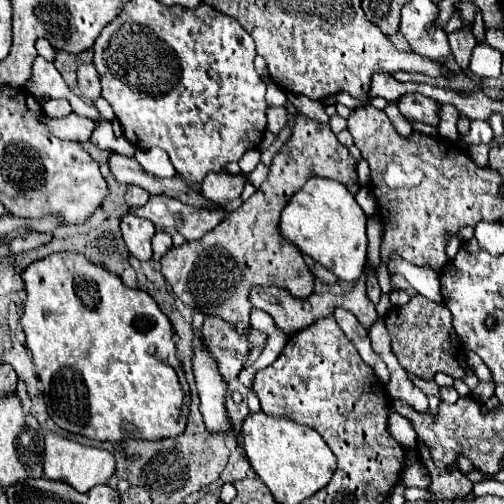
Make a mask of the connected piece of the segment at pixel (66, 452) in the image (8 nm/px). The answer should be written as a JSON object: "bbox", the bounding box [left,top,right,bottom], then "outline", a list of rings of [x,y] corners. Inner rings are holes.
{"bbox":[44,433,116,493],"outline":[[[46,433],[46,451],[44,451],[44,475],[48,479],[60,479],[74,487],[80,493],[88,493],[94,485],[104,485],[116,471],[116,461],[110,451],[96,447],[86,447],[56,433]]]}

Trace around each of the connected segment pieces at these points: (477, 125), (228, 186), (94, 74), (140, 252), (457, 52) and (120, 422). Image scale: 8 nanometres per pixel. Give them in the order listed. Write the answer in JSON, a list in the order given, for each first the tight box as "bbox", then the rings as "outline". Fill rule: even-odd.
[{"bbox":[458,119,494,147],"outline":[[[474,119],[474,121],[470,121],[468,133],[458,135],[458,141],[462,141],[466,147],[470,147],[470,145],[478,145],[478,143],[490,143],[492,137],[494,137],[494,131],[492,131],[490,123],[484,119]]]},{"bbox":[202,171,246,205],"outline":[[[220,171],[220,173],[210,173],[204,181],[202,181],[202,195],[206,199],[210,199],[212,203],[216,205],[222,205],[226,201],[232,201],[232,199],[238,199],[244,185],[246,185],[246,175],[244,173],[238,173],[238,175],[230,175],[226,171]]]},{"bbox":[78,63,102,99],"outline":[[[84,63],[78,67],[78,87],[82,97],[86,99],[98,99],[102,93],[100,87],[100,79],[98,79],[98,71],[94,67],[94,63]]]},{"bbox":[122,213,156,261],"outline":[[[126,213],[122,217],[122,235],[126,241],[128,251],[138,257],[140,261],[150,261],[152,259],[152,237],[156,233],[156,227],[148,219],[140,219],[132,213]]]},{"bbox":[448,29,476,71],"outline":[[[460,29],[460,31],[454,31],[448,35],[448,41],[450,41],[450,49],[456,57],[456,63],[460,65],[462,71],[468,69],[468,63],[470,63],[470,55],[472,55],[472,49],[476,45],[476,39],[472,35],[472,29]]]},{"bbox":[20,251,190,441],"outline":[[[72,251],[52,253],[30,263],[22,271],[22,279],[26,301],[20,323],[44,385],[48,415],[56,425],[100,441],[122,441],[128,437],[164,439],[184,433],[190,405],[188,383],[176,357],[170,319],[146,291],[126,287],[118,275]]]}]

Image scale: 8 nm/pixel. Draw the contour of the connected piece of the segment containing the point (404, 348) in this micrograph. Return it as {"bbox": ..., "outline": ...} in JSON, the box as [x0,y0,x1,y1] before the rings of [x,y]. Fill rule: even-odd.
{"bbox":[386,295,478,389],"outline":[[[416,295],[410,299],[410,303],[402,307],[392,307],[386,317],[386,329],[392,339],[392,353],[396,355],[398,363],[412,375],[418,375],[422,379],[434,379],[436,373],[446,373],[454,379],[460,379],[474,389],[478,385],[478,377],[468,367],[468,357],[464,347],[460,345],[460,339],[456,337],[456,331],[452,329],[450,313],[446,305],[438,305],[422,295]]]}

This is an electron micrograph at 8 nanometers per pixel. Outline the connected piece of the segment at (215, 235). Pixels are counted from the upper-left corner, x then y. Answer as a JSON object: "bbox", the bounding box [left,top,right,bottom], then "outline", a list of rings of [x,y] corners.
{"bbox":[162,113,360,335],"outline":[[[298,113],[294,117],[292,135],[280,149],[280,153],[274,155],[270,171],[266,181],[258,187],[258,191],[244,201],[236,211],[228,213],[224,221],[212,231],[208,231],[204,237],[196,241],[186,241],[180,247],[172,247],[162,259],[162,275],[172,287],[172,293],[186,305],[192,305],[200,309],[204,315],[214,315],[226,319],[230,325],[236,327],[236,331],[243,335],[250,333],[250,314],[252,306],[248,301],[248,293],[256,285],[276,285],[288,289],[294,297],[308,297],[314,291],[314,275],[308,269],[308,265],[302,259],[302,253],[292,245],[288,239],[280,237],[280,213],[286,207],[286,201],[312,177],[326,177],[340,181],[350,193],[356,193],[360,189],[358,175],[356,175],[356,161],[350,155],[350,151],[336,139],[336,135],[330,131],[326,123],[320,123],[316,119],[308,119],[306,115]]]}

